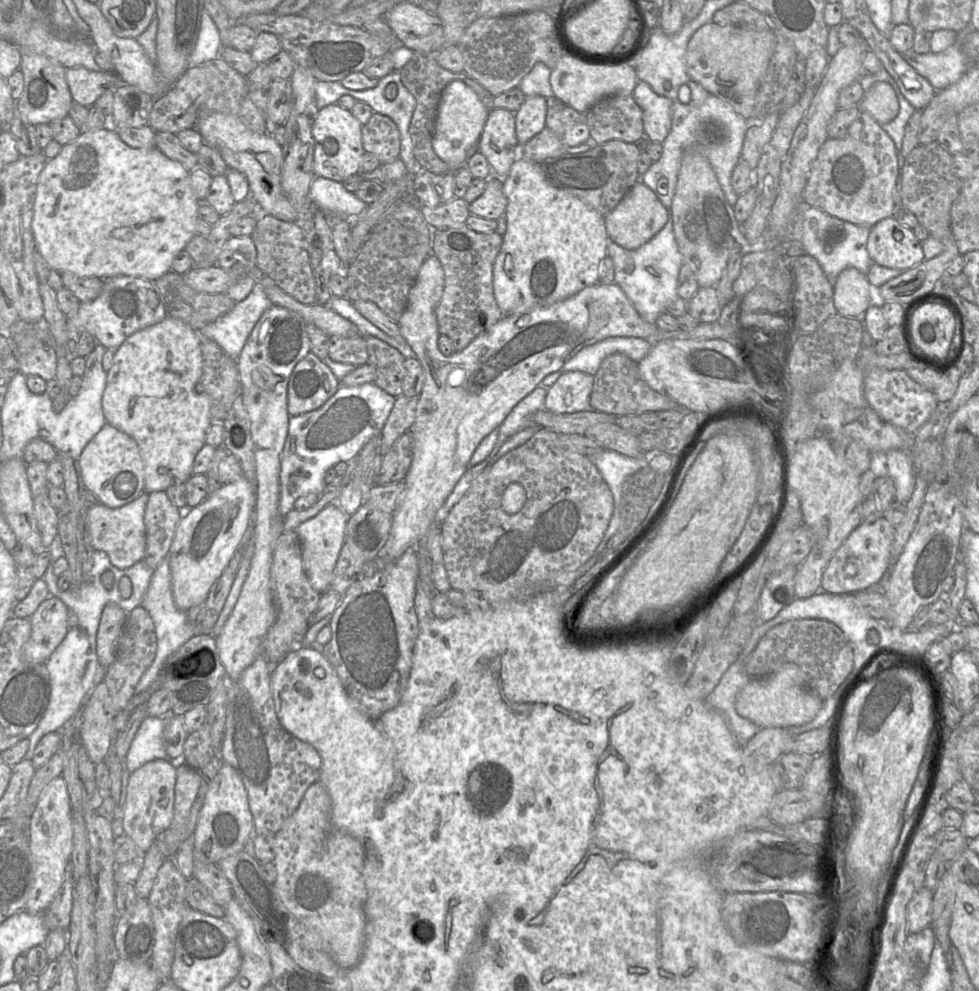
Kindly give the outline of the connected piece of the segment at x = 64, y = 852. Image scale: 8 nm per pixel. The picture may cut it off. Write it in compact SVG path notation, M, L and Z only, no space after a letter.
M62 776L53 779L42 791L32 812L30 851L32 856L32 887L25 909L44 913L59 890L73 850L72 806L66 782Z

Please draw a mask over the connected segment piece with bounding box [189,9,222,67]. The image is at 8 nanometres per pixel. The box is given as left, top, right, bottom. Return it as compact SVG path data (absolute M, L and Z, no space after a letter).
M204 9L196 46L190 56L189 66L198 66L219 57L222 42L219 30L209 13Z

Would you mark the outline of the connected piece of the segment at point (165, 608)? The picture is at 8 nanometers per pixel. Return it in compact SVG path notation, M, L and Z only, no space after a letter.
M168 555L154 569L141 606L148 611L153 620L157 637L157 650L152 664L136 685L135 693L145 691L152 684L155 684L156 676L164 660L194 635L201 633L200 625L191 625L188 622L186 611L180 610L174 603Z

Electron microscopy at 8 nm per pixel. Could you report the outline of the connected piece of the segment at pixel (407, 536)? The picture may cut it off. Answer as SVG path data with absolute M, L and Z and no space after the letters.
M431 254L422 264L412 285L407 306L397 324L405 341L414 351L424 371L424 384L416 406L416 417L409 429L412 437L412 463L404 480L405 491L392 513L390 535L380 550L377 560L390 563L426 537L438 509L445 503L455 485L469 468L471 456L481 440L497 430L516 404L539 386L548 374L560 370L580 349L609 337L636 337L651 343L666 339L710 340L721 339L742 343L743 330L727 330L718 321L699 324L693 330L665 332L655 324L645 321L636 311L626 294L616 283L596 283L578 293L545 307L538 307L521 314L503 316L469 345L452 355L443 355L438 348L436 307L443 295L445 275L439 259Z

